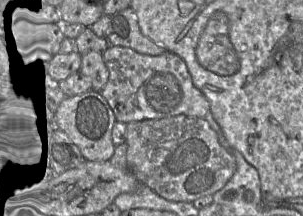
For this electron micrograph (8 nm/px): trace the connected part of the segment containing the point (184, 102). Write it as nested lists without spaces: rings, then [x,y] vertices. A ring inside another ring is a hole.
[[[109,46],[103,52],[108,68],[108,81],[101,90],[102,97],[119,122],[162,119],[177,115],[204,118],[210,111],[205,95],[195,87],[185,61],[175,53],[151,56],[122,46]]]

